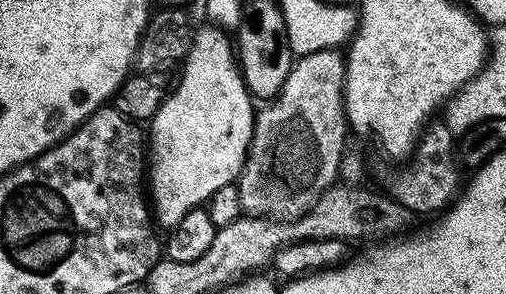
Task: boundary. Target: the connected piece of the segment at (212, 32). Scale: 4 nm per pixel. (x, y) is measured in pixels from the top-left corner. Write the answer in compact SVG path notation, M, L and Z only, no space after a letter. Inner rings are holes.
M211 24L205 28L195 32L186 59L181 62L182 78L178 86L175 89L173 86L164 104L148 122L148 197L157 224L166 231L180 223L188 211L205 206L220 187L237 182L254 134L256 105L242 78L235 46L231 38L230 41L226 38L229 37L227 30Z

